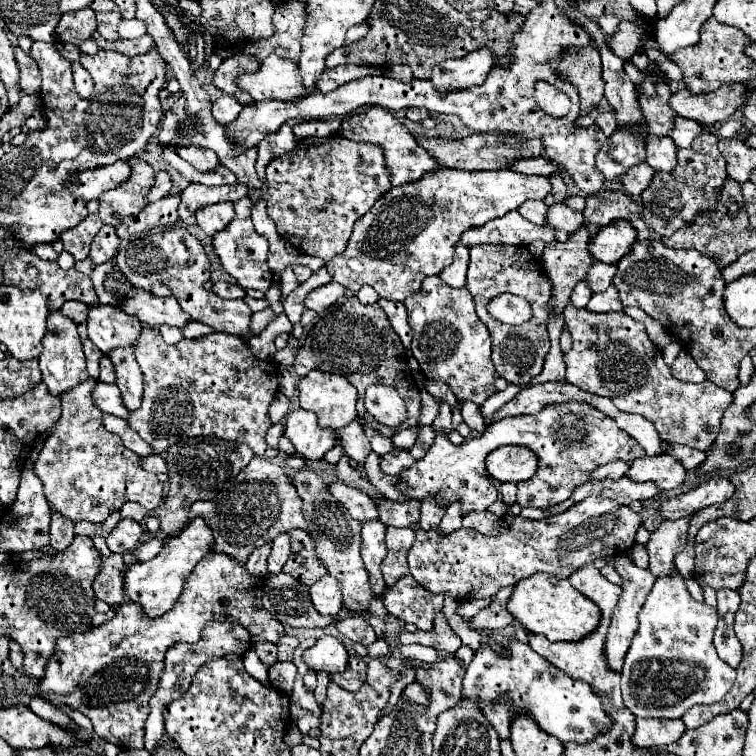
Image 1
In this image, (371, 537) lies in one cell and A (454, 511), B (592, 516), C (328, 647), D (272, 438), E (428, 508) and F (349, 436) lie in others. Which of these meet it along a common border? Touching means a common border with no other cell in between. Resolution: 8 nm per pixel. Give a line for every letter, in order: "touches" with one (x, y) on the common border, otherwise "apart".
A: apart
B: touches (382, 522)
C: apart
D: apart
E: apart
F: apart

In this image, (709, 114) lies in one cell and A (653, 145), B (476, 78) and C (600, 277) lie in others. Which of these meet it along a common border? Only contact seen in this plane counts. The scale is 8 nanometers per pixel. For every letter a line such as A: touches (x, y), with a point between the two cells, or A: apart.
A: apart
B: apart
C: apart

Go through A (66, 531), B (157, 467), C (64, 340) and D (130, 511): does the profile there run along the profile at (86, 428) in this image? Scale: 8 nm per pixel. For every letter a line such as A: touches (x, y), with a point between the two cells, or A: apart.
A: touches (67, 517)
B: touches (146, 470)
C: touches (75, 386)
D: touches (136, 502)

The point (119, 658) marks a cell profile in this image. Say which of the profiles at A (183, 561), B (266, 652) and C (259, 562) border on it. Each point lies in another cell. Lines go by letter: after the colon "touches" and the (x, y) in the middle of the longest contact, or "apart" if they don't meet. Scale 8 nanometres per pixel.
A: touches (176, 599)
B: touches (264, 640)
C: touches (253, 574)

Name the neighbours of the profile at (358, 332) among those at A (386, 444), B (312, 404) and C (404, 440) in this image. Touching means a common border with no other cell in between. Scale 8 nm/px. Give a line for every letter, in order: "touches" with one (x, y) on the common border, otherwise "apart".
A: touches (375, 428)
B: touches (344, 378)
C: touches (411, 426)

